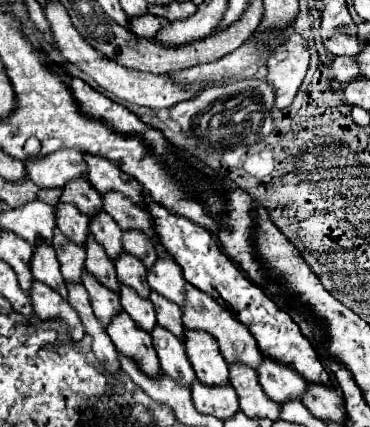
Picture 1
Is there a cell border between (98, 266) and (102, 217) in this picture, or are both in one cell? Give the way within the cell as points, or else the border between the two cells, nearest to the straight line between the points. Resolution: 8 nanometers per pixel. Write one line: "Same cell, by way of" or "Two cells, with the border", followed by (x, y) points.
Two cells, with the border (90, 233), (94, 236), (94, 239), (96, 239), (96, 241), (106, 250), (108, 257), (110, 259), (115, 260)

